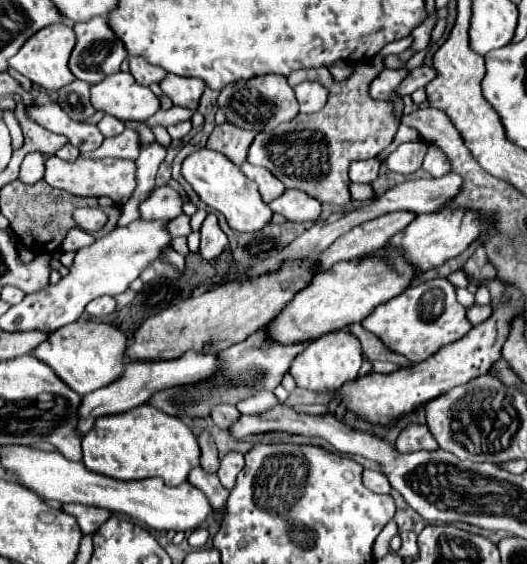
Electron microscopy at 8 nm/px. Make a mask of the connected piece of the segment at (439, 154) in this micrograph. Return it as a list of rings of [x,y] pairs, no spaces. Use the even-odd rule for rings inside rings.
[[[429,145],[427,154],[424,158],[422,167],[435,178],[445,176],[451,172],[451,164],[447,160],[447,156],[436,145]]]

